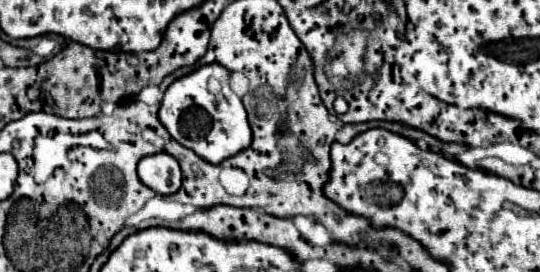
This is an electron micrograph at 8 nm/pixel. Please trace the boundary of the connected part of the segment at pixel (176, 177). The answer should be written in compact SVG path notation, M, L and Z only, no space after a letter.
M158 152L138 162L138 178L156 194L174 194L182 186L182 170L174 156Z

